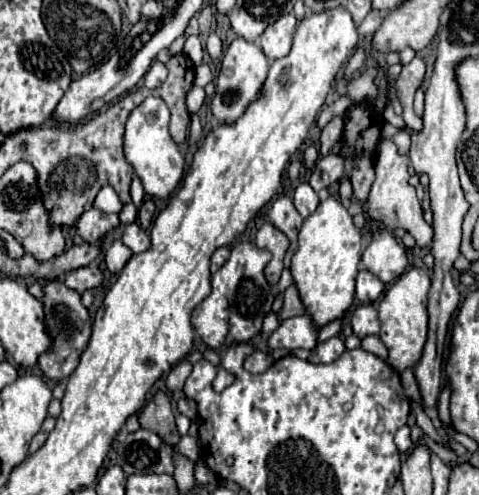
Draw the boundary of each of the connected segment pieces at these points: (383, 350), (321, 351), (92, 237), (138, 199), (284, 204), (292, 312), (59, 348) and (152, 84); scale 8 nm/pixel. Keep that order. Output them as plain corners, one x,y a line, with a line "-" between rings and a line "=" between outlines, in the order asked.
369,335
369,337
365,337
365,339
361,341
361,347
363,347
365,351
377,355
377,357
383,359
383,361
387,359
387,347
383,345
381,339
379,339
377,335
=
331,337
331,339
327,339
325,343
319,343
319,345
313,349
309,361
314,364
333,363
343,351
345,351
343,341
341,341
339,337
=
95,207
85,211
81,215
81,219
77,221
77,231
81,233
83,241
87,241
87,243
101,241
115,227
119,227
119,215
107,215
=
137,175
133,177
133,183
131,183
131,197
133,197
133,203
137,207
141,207
143,199
145,199
145,191
143,191
143,183
141,183
141,179
=
281,195
273,201
273,205
269,209
269,221
289,237
290,246
284,258
284,267
290,268
291,259
298,247
299,227
303,223
303,219
297,213
293,201
287,195
=
289,285
285,289
285,295
283,295
283,307
279,311
279,319
287,319
287,317
295,317
295,315
303,315
305,309
299,301
299,293
297,293
297,287
295,285
=
61,279
49,281
45,285
45,295
43,295
41,303
45,305
45,321
47,321
51,337
53,337
53,349
39,357
39,367
49,381
57,383
61,379
67,379
75,371
79,357
85,351
89,337
91,337
91,319
89,319
87,309
81,305
81,295
77,291
65,287
65,283
=
155,61
155,63
151,65
151,69
149,69
149,73
145,75
145,87
147,87
147,89
157,89
157,87
165,81
165,77
167,77
167,67
165,67
165,63

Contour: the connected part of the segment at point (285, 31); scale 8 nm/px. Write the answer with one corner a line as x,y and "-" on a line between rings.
293,13
283,15
283,17
277,19
273,25
269,25
269,27
263,31
263,35
259,37
259,45
261,45
263,53
265,53
269,59
285,57
285,55
291,51
295,27
297,27
297,19
295,19

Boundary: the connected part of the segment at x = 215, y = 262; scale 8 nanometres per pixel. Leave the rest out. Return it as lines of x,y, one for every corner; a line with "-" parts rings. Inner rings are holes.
219,247
211,257
211,271
215,273
229,259
229,247

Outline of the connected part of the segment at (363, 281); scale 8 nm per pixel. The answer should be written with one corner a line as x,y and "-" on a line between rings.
361,269
357,275
357,299
361,303
373,303
385,291
385,283
381,283
371,271

